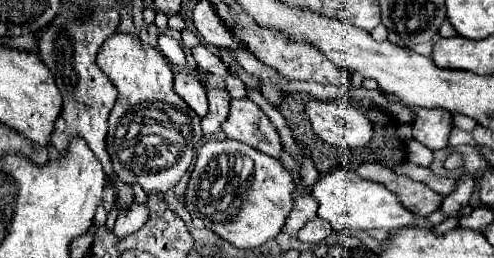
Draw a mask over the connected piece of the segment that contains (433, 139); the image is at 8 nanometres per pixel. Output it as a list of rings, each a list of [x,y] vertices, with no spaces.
[[[379,90],[389,101],[400,103],[417,113],[413,121],[413,139],[427,145],[429,149],[447,147],[449,133],[453,129],[453,113],[445,109],[425,109],[425,107],[410,107],[392,94]]]

